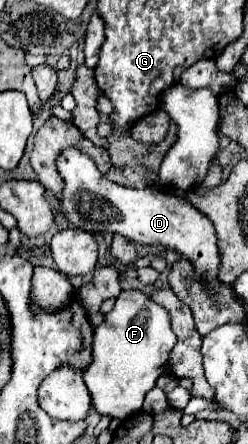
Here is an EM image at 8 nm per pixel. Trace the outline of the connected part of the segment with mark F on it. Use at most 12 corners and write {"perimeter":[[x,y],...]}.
{"perimeter":[[121,292],[83,370],[93,408],[141,412],[176,343],[169,312]]}

